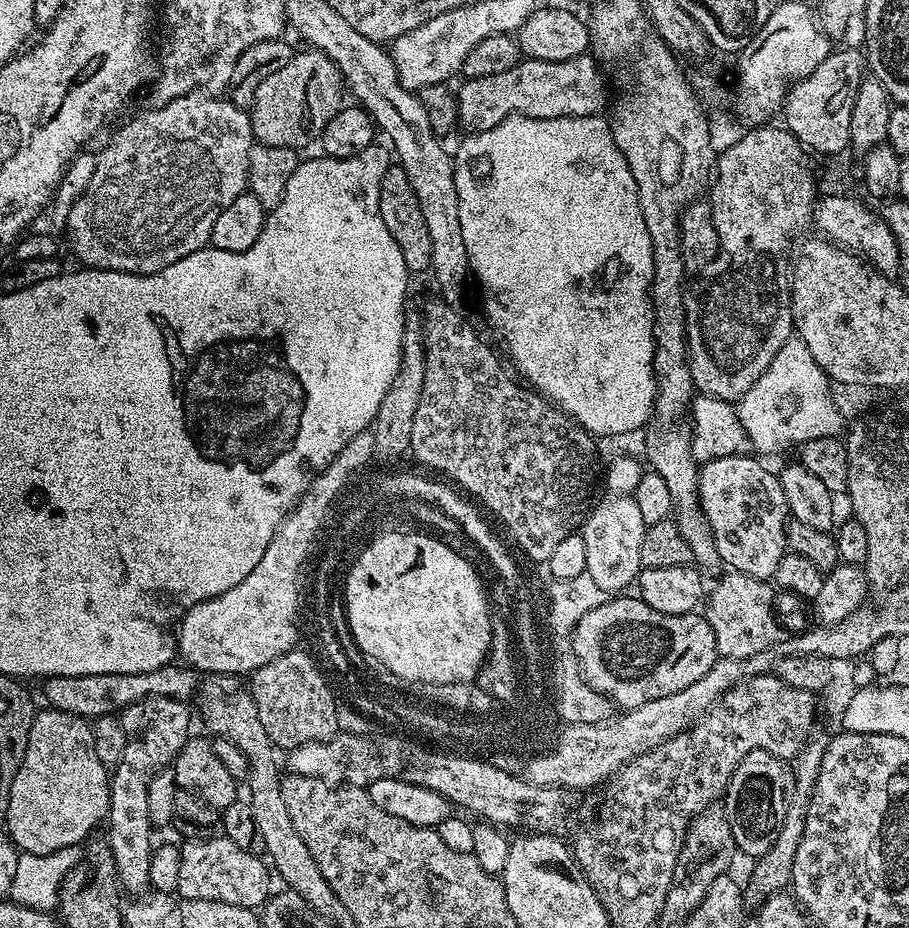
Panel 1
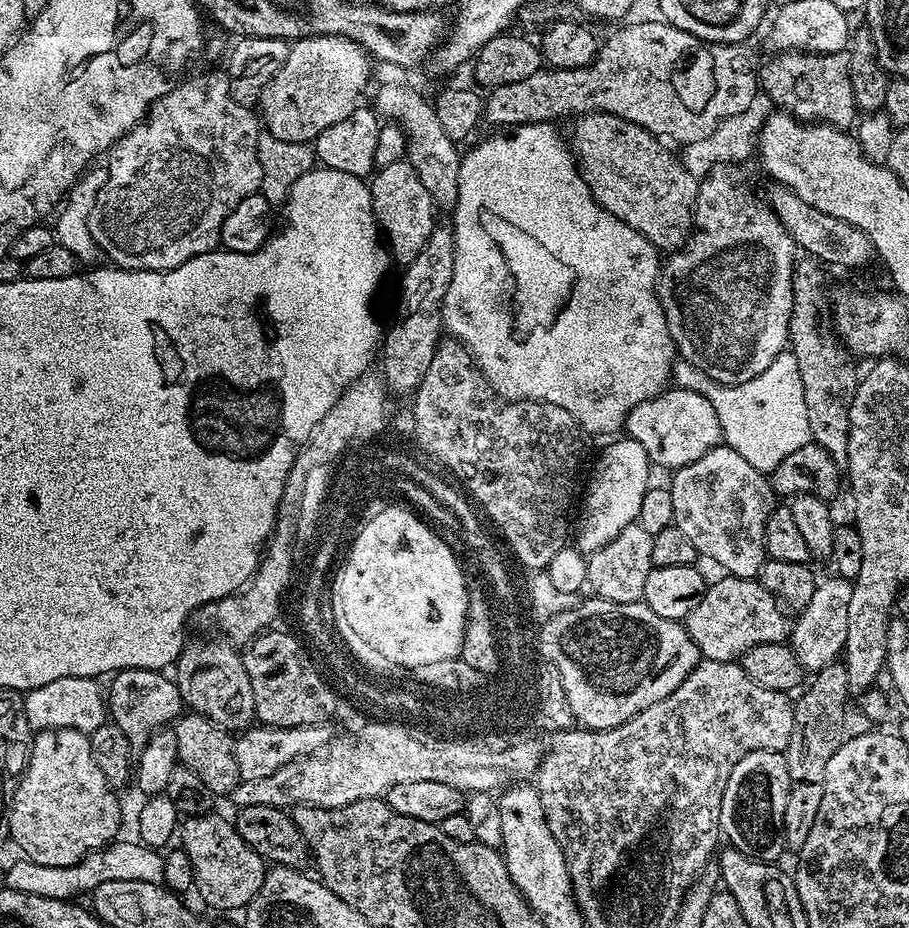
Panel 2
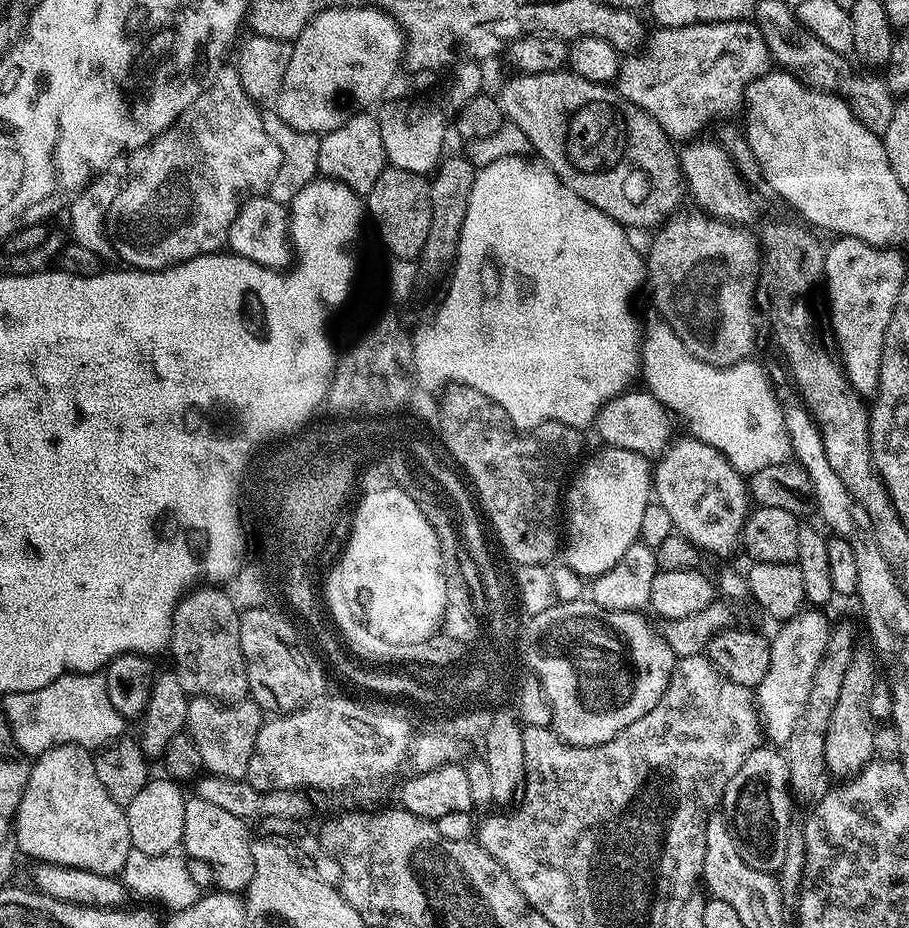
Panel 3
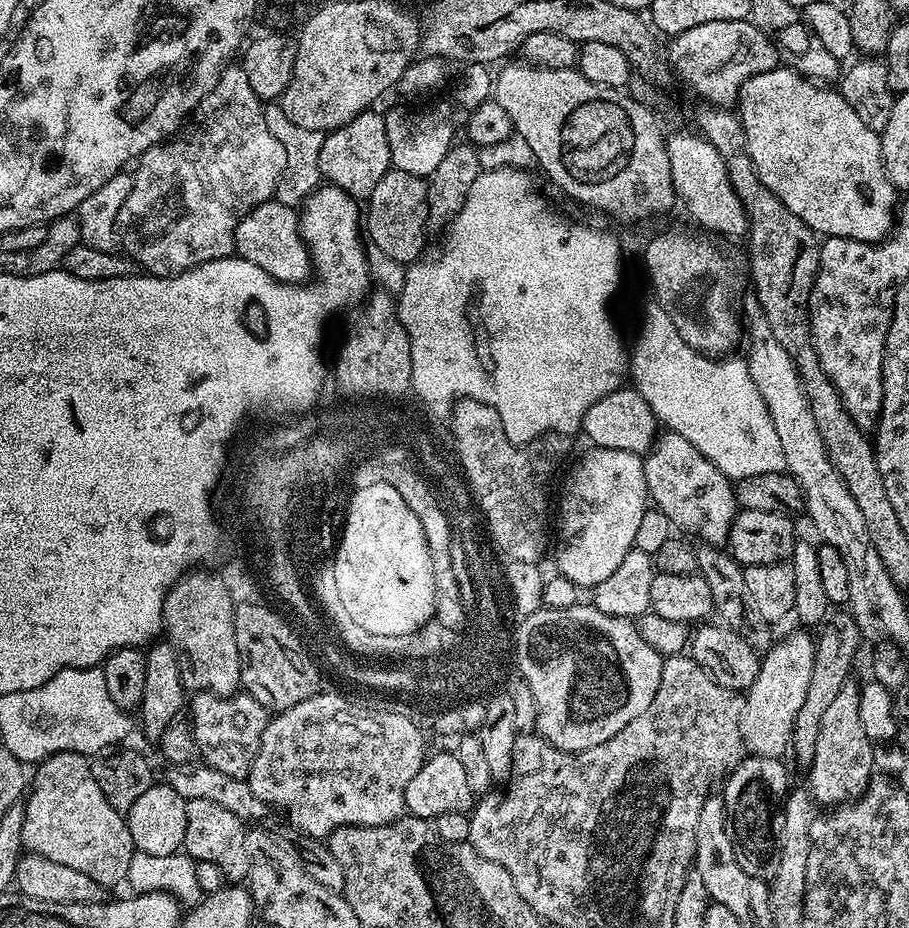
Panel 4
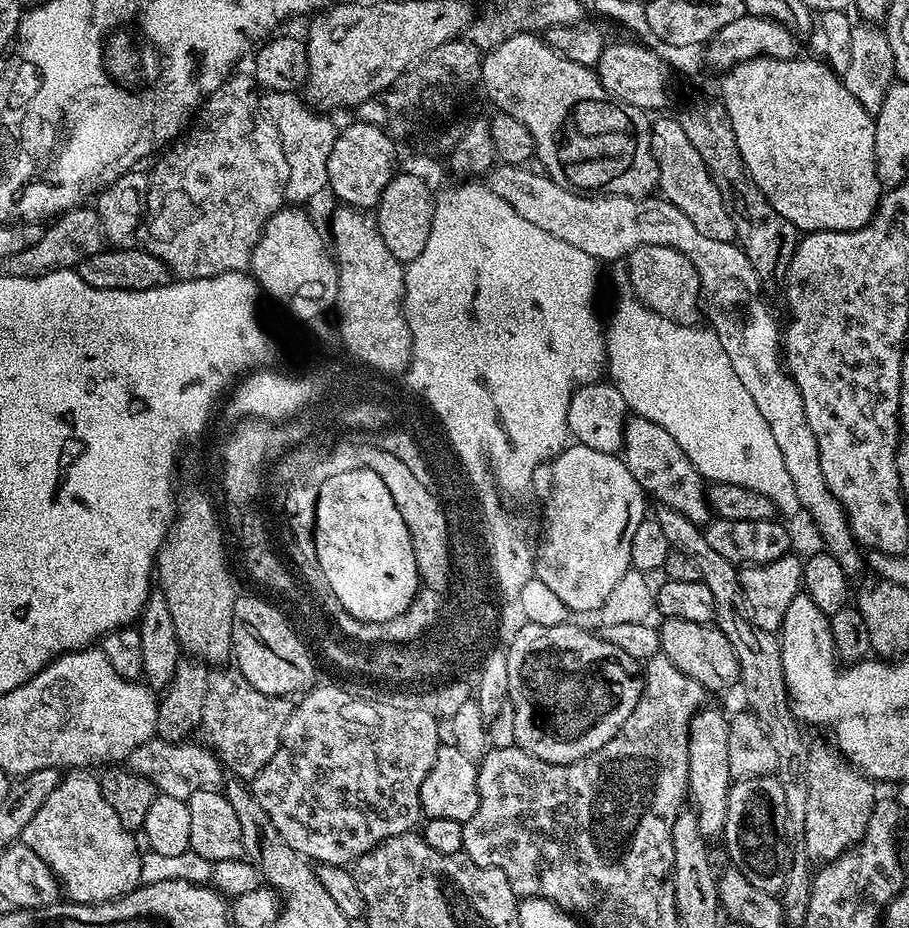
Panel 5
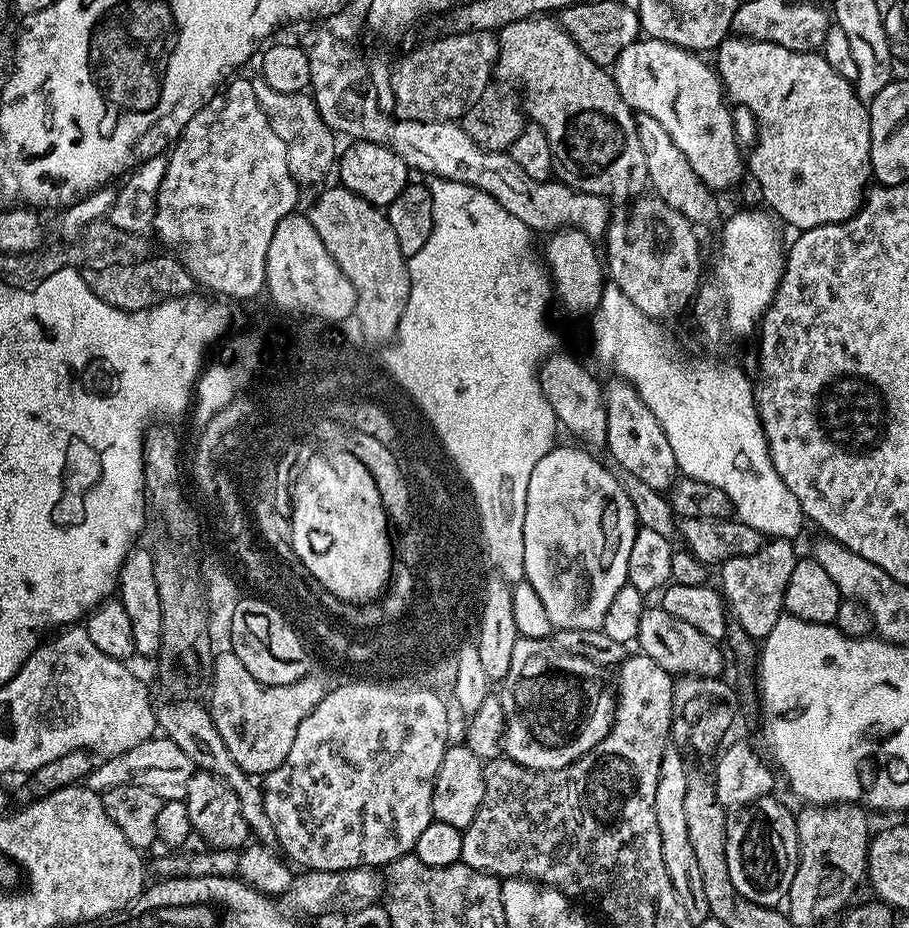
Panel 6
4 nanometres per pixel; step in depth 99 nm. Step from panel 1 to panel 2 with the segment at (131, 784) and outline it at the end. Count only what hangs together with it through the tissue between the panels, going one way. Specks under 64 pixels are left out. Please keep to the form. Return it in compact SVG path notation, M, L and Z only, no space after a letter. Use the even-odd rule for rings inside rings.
M123 668L111 680L112 685L106 688L106 712L111 723L122 730L133 750L144 748L146 742L150 742L150 738L160 729L169 727L185 707L175 679L163 671Z

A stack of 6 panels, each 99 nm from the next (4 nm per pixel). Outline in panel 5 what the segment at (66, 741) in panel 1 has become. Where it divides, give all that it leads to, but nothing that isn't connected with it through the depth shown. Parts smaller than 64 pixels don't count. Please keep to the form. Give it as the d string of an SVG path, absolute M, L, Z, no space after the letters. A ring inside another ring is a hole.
M68 770L60 777L60 785L54 790L54 794L50 794L50 798L46 798L46 802L42 806L42 810L38 810L38 814L34 814L34 818L30 818L30 826L26 826L22 842L26 846L30 846L30 850L34 850L34 854L38 854L38 858L42 858L42 862L46 862L52 867L56 873L57 880L62 885L62 892L65 897L73 904L101 904L107 900L119 900L121 896L127 896L129 892L133 892L135 888L139 888L140 881L140 858L142 855L141 849L136 849L136 840L131 831L128 831L126 826L122 824L118 814L114 812L110 803L106 802L103 797L103 792L100 789L100 781L96 776L92 777L93 773L88 770Z

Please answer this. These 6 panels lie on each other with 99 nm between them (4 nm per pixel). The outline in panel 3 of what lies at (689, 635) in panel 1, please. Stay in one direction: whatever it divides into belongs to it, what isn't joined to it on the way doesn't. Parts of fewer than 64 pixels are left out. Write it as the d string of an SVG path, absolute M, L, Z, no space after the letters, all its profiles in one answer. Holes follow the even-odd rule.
M581 598L574 602L566 602L565 604L554 603L550 606L550 610L542 610L542 614L531 617L527 621L529 624L523 625L522 631L518 636L518 645L526 658L527 664L536 672L536 679L544 687L546 698L552 706L551 727L560 739L579 748L589 748L595 744L605 744L614 739L619 732L626 730L626 726L630 726L630 722L638 722L638 718L642 718L642 714L650 714L650 710L654 710L654 706L658 706L658 698L662 698L662 694L666 690L668 680L676 669L678 657L676 657L674 650L664 640L663 635L657 629L656 632L652 629L652 624L646 617L647 615L638 612L606 610L602 606L593 604L591 599Z

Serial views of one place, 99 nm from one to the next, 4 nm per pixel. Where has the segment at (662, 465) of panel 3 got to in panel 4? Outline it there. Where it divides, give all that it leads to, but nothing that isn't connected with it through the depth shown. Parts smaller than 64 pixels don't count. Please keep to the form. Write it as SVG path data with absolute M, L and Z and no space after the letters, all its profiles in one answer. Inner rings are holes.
M664 430L659 433L658 439L648 449L643 462L644 477L651 503L659 508L662 514L666 514L666 518L670 518L673 529L680 531L681 528L682 531L689 532L684 534L689 537L697 536L697 541L706 544L727 545L730 526L738 511L736 489L733 481L729 480L726 474L722 474L722 470L718 470L718 466L714 466L710 458L706 458L697 448L690 446L690 442L682 438L682 434Z

